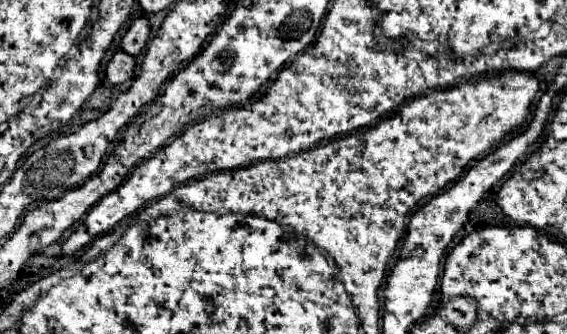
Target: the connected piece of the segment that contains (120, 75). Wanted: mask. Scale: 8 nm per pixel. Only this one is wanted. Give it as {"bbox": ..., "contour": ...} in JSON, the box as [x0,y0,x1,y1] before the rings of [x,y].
{"bbox":[105,51,135,83],"contour":[[[117,51],[111,61],[107,63],[107,69],[105,69],[105,77],[107,81],[111,83],[127,83],[133,79],[133,73],[135,73],[135,57],[129,57],[127,53],[123,51]]]}

